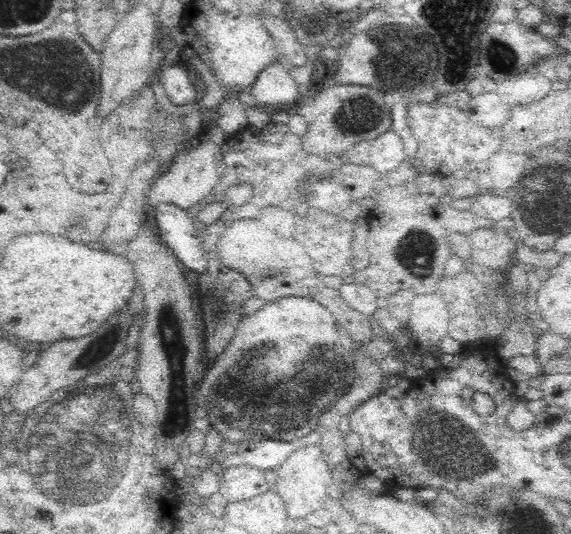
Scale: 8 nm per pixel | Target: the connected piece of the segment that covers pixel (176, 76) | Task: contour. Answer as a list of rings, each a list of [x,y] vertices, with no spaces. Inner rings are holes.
[[[169,65],[158,74],[170,101],[175,105],[189,105],[193,109],[195,85],[187,76],[187,69],[181,65]]]

